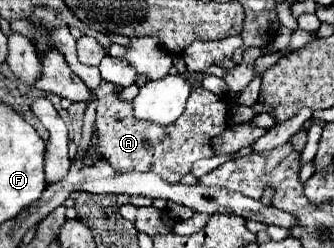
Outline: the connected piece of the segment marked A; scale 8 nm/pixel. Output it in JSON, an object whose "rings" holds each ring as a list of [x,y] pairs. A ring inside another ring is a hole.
{"rings":[[[195,87],[189,95],[183,115],[175,123],[159,127],[147,121],[137,121],[131,113],[131,103],[121,101],[115,93],[111,93],[101,97],[97,105],[95,127],[99,131],[99,151],[116,172],[153,171],[161,175],[167,183],[175,185],[185,173],[189,173],[191,165],[197,159],[213,155],[213,151],[209,149],[209,141],[217,133],[221,133],[221,129],[227,127],[225,115],[227,115],[225,97]]]}

